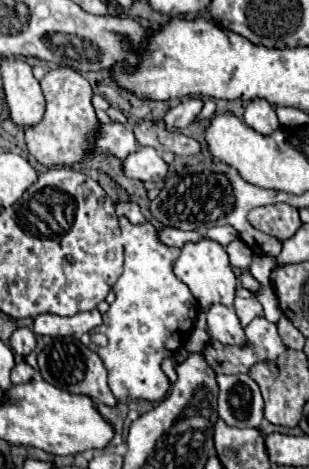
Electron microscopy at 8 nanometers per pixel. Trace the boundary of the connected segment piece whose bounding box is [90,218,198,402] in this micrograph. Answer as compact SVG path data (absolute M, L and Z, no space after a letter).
M120 218L120 228L122 228L122 244L124 244L124 272L112 288L116 300L110 304L108 312L104 314L104 322L94 330L108 336L108 346L100 348L90 344L90 348L102 358L108 370L108 386L116 398L120 398L122 402L132 402L132 400L160 402L166 398L170 390L170 380L162 372L160 364L164 358L170 358L178 348L184 346L196 322L198 302L188 290L188 286L184 286L184 282L180 282L172 272L172 266L180 256L180 248L170 248L160 244L156 236L156 228L150 222L136 226L126 218Z

